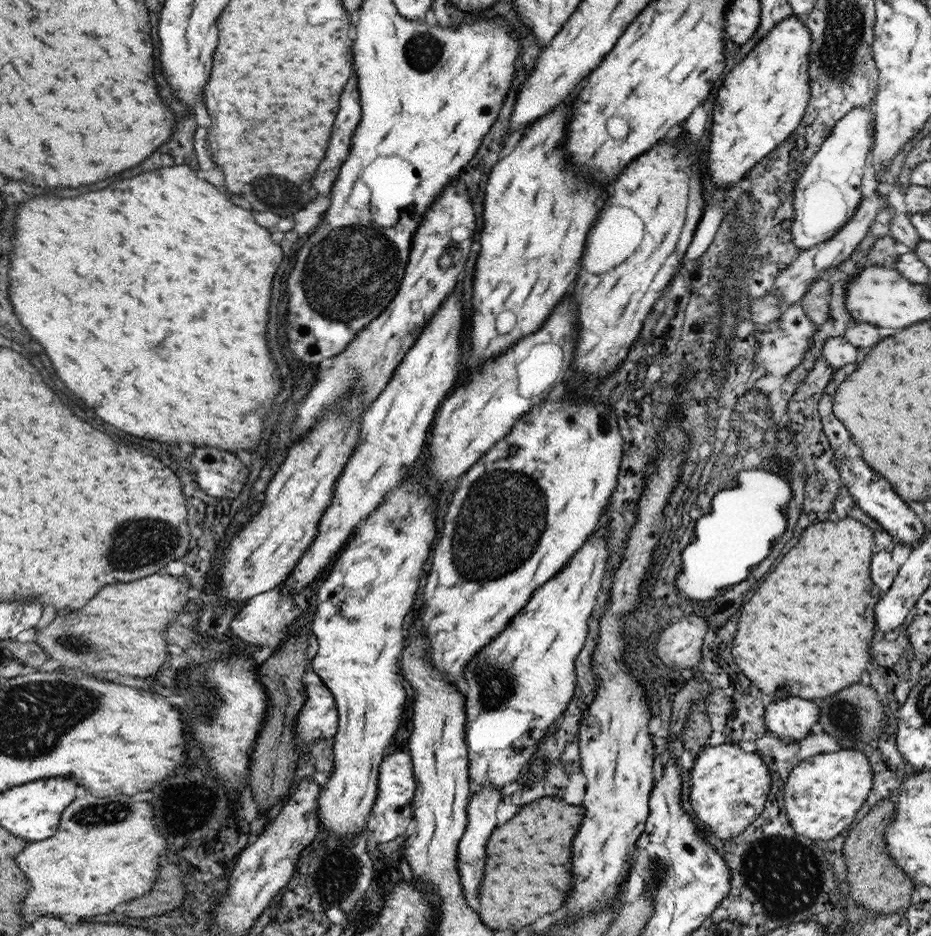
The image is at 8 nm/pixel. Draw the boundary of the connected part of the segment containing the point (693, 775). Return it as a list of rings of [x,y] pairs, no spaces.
[[[734,742],[703,747],[690,770],[690,784],[688,798],[696,818],[720,841],[742,834],[760,816],[773,791],[772,776],[762,757],[742,751]]]

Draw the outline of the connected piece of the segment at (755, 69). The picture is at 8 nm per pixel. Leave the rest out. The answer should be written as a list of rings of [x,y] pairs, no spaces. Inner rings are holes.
[[[792,14],[778,21],[742,58],[742,62],[725,76],[724,83],[719,88],[711,118],[710,145],[704,173],[708,180],[711,181],[712,178],[712,182],[722,190],[740,182],[754,164],[768,156],[800,126],[810,101],[809,54],[812,44],[811,32],[800,17]]]

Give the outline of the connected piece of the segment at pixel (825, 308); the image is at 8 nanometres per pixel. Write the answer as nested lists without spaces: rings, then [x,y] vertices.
[[[821,277],[812,283],[799,302],[800,308],[806,311],[806,316],[815,326],[824,325],[830,319],[830,291],[830,281]]]

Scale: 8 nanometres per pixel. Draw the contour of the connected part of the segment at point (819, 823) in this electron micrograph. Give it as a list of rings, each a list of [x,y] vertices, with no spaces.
[[[842,748],[838,752],[816,754],[800,761],[788,774],[786,785],[783,786],[787,817],[798,834],[808,836],[810,840],[828,841],[842,834],[866,803],[872,788],[872,768],[863,751]]]

